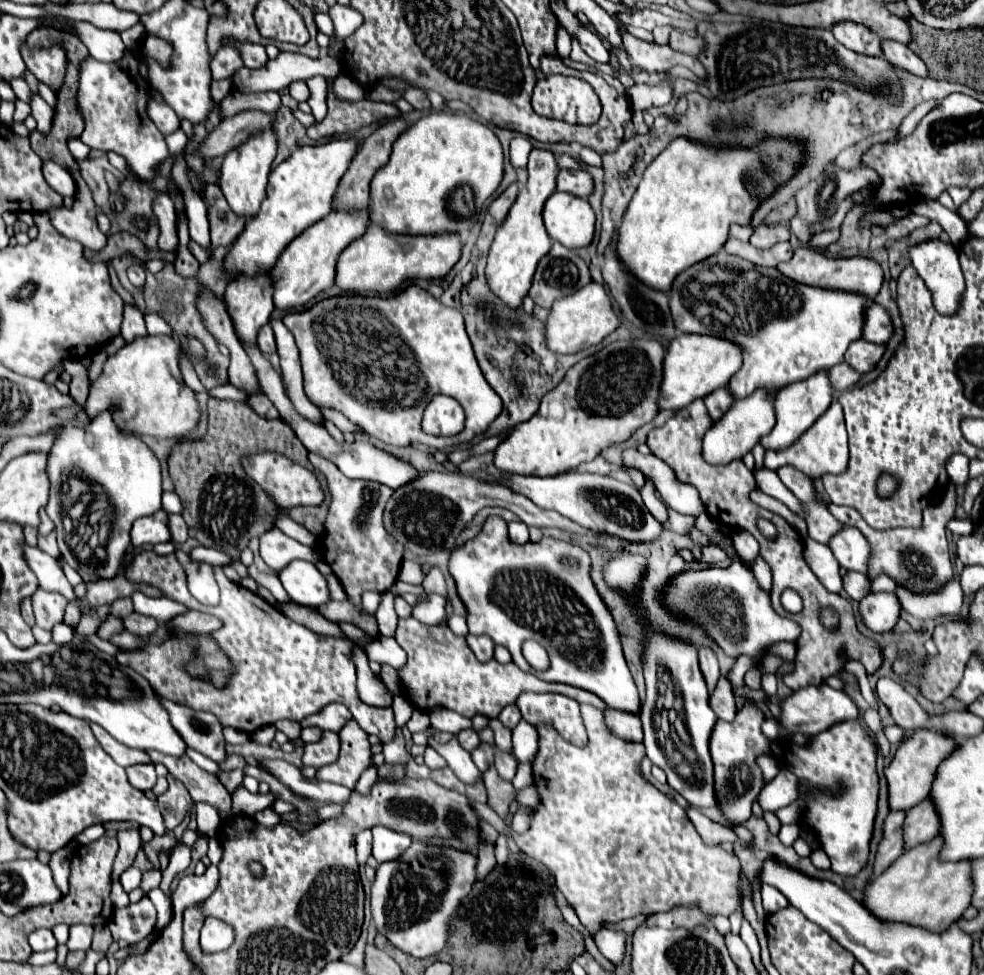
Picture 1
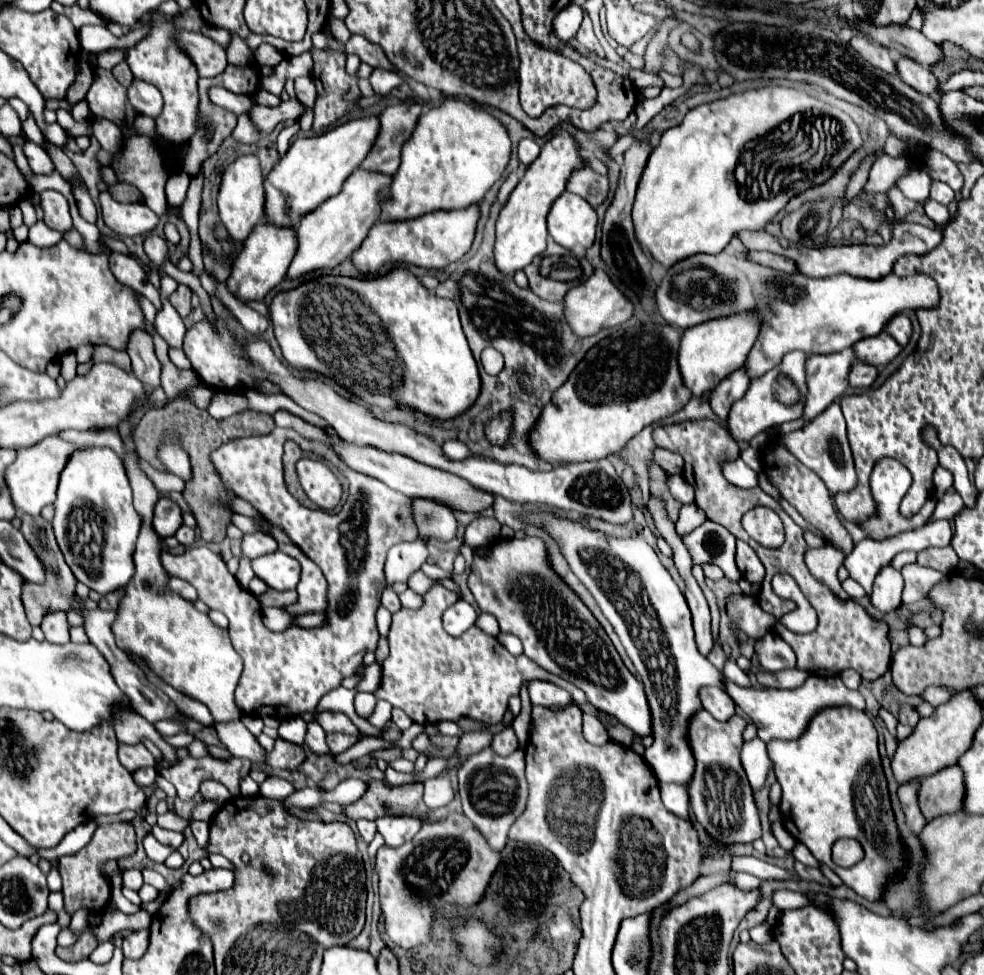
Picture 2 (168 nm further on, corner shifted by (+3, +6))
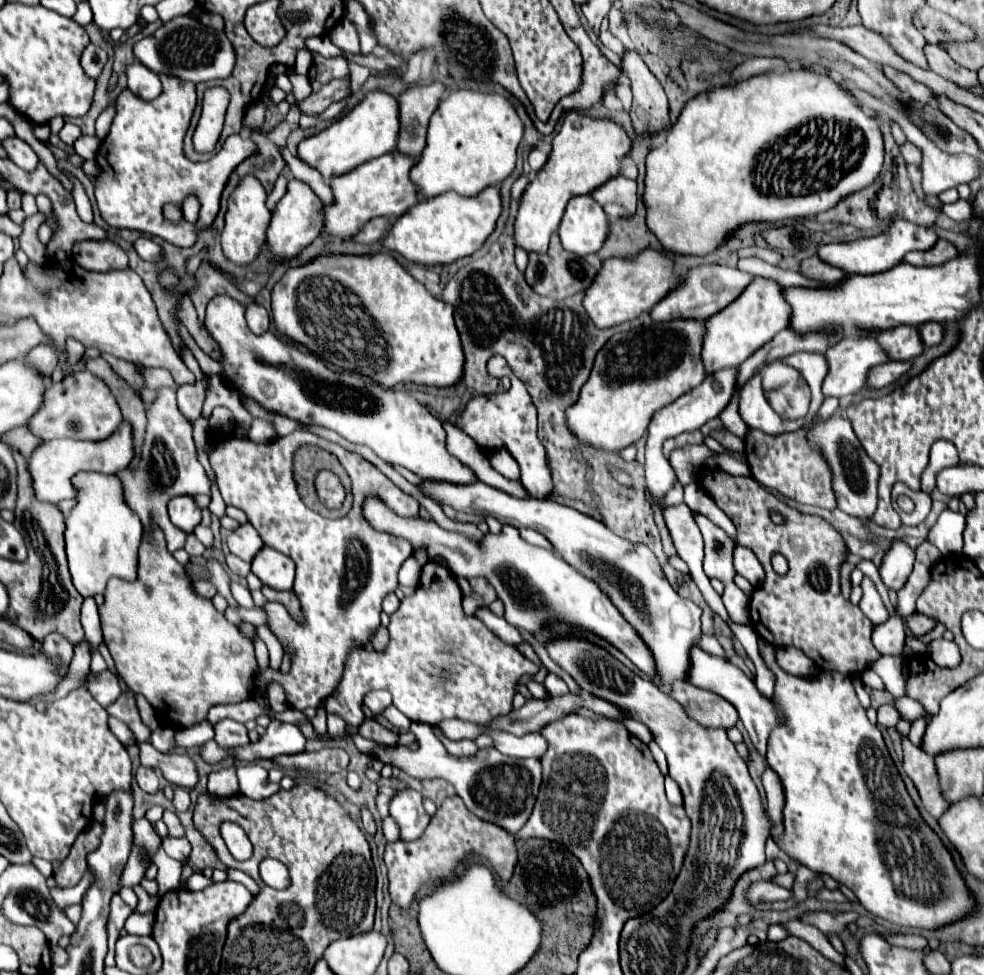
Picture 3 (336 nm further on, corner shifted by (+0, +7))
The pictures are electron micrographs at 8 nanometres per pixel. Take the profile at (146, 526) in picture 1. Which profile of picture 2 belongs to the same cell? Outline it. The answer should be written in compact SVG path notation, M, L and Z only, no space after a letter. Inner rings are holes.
M161 498L155 506L155 518L153 518L153 528L159 532L161 538L173 536L177 528L183 524L183 510L169 498Z

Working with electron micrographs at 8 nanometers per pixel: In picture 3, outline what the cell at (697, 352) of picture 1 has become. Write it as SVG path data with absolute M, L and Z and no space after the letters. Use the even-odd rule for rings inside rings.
M764 277L754 279L734 303L730 303L724 311L704 321L706 335L702 341L700 357L702 357L706 373L710 375L720 369L742 365L756 349L768 343L778 331L788 327L790 311L792 309L780 295L780 285L776 281L764 279Z

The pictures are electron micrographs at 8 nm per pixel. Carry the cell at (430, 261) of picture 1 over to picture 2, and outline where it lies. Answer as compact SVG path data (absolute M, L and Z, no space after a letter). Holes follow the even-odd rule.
M473 204L463 210L437 210L427 212L415 220L399 220L399 222L377 222L359 250L353 252L351 260L361 272L377 272L385 262L399 264L415 264L425 270L439 270L447 264L465 256L473 244L477 222L479 222L479 206Z

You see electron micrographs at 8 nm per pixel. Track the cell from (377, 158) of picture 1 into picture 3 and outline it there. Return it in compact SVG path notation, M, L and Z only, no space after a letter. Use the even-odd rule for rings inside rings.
M434 81L430 85L416 85L406 89L398 97L400 109L400 137L396 151L418 157L422 147L426 147L426 129L428 121L438 107L438 99L444 93L444 85Z

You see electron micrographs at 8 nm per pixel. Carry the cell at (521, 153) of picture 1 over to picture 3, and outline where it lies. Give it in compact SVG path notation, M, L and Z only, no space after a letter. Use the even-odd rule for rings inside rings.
M534 147L534 149L530 151L530 155L528 155L528 163L530 163L532 171L538 171L538 169L546 163L546 159L548 159L548 155L546 155L544 151L540 151L538 147Z

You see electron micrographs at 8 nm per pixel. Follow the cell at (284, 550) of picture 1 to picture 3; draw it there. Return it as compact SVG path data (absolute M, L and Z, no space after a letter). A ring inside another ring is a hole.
M244 523L236 531L230 533L228 547L234 555L238 555L240 559L250 563L254 559L254 555L258 555L258 551L264 547L264 541L250 523Z

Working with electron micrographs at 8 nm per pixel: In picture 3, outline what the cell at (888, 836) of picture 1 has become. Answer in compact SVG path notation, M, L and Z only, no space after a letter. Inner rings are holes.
M900 735L900 737L902 737L902 749L904 749L904 771L916 785L924 809L938 819L948 809L948 803L942 799L942 793L940 793L934 759L922 753L916 745L912 745L906 739L906 735Z

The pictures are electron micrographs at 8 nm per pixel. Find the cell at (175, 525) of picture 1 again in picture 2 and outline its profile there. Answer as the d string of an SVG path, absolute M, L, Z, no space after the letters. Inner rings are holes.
M181 526L181 528L177 530L175 538L177 538L179 544L183 544L183 546L193 546L193 542L195 542L195 532L193 532L191 528L187 528L187 526Z

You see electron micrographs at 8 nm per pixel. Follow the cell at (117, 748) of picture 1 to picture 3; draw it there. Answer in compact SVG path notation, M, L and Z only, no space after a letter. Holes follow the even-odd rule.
M140 743L140 761L144 767L160 769L162 775L178 785L192 789L198 781L198 773L194 767L194 761L188 755L176 755L176 753L160 753L150 743Z

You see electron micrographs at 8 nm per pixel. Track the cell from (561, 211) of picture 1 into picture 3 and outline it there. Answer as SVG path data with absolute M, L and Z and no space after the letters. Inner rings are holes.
M580 195L568 201L566 213L558 227L562 247L580 257L596 253L608 233L608 221L602 207L590 197Z

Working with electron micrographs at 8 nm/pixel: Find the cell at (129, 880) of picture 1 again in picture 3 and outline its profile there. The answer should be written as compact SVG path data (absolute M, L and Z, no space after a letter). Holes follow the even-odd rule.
M136 885L136 887L134 887L134 893L136 893L136 895L138 895L138 899L140 899L140 903L138 903L138 907L136 907L138 911L142 911L142 913L144 913L144 911L150 911L150 909L156 909L156 905L158 905L158 901L160 901L160 899L158 899L158 897L148 895L148 893L146 893L146 889L144 889L142 885Z

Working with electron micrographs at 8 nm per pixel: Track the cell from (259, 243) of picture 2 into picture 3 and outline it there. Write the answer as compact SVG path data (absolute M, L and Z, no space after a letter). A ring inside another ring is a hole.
M292 179L288 183L286 195L276 203L272 211L272 219L266 231L266 243L276 261L290 261L302 253L322 231L324 217L322 217L324 203L316 197L316 193L302 181Z

